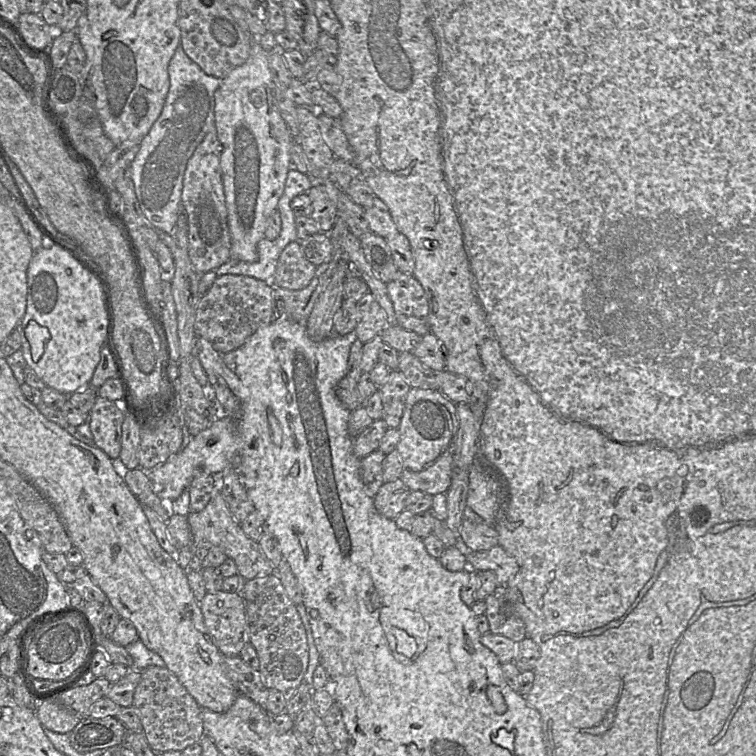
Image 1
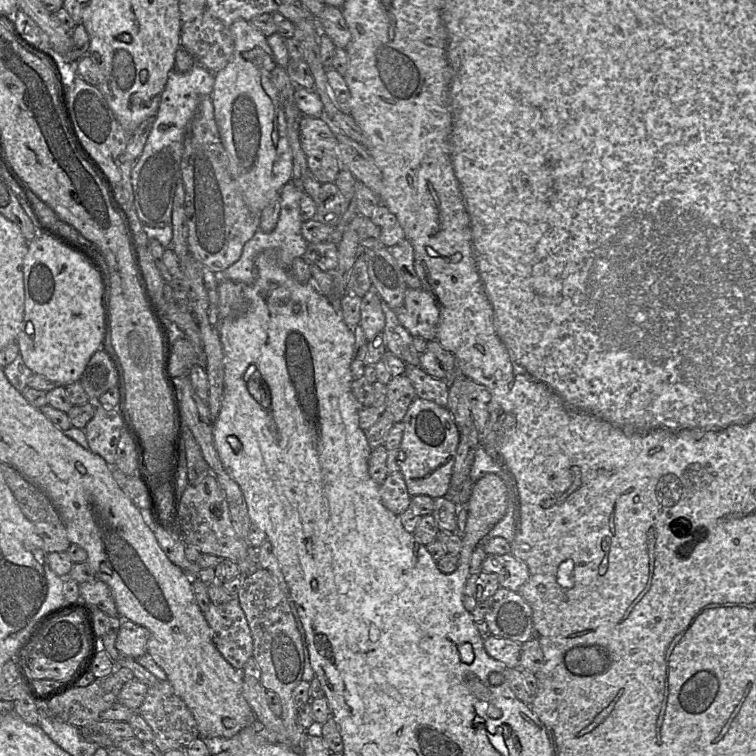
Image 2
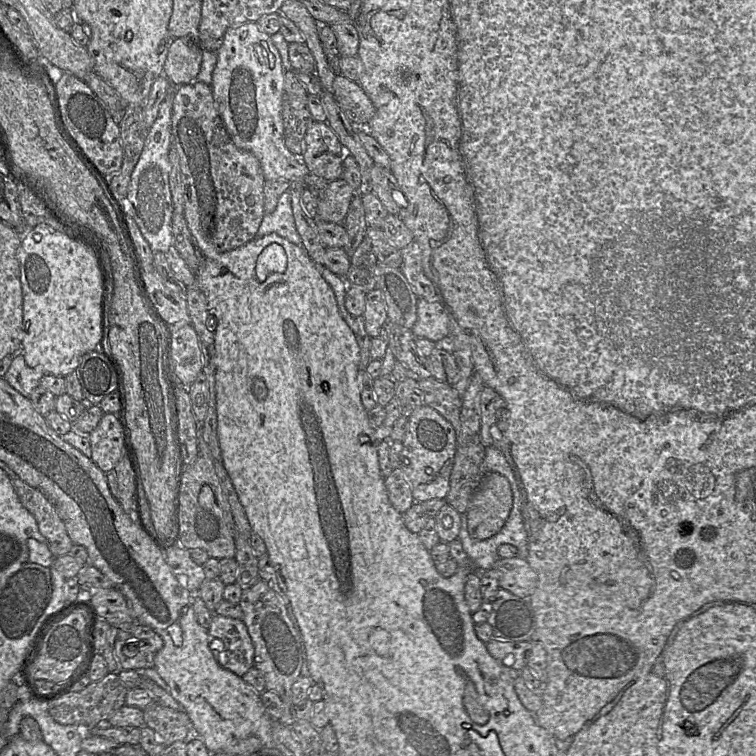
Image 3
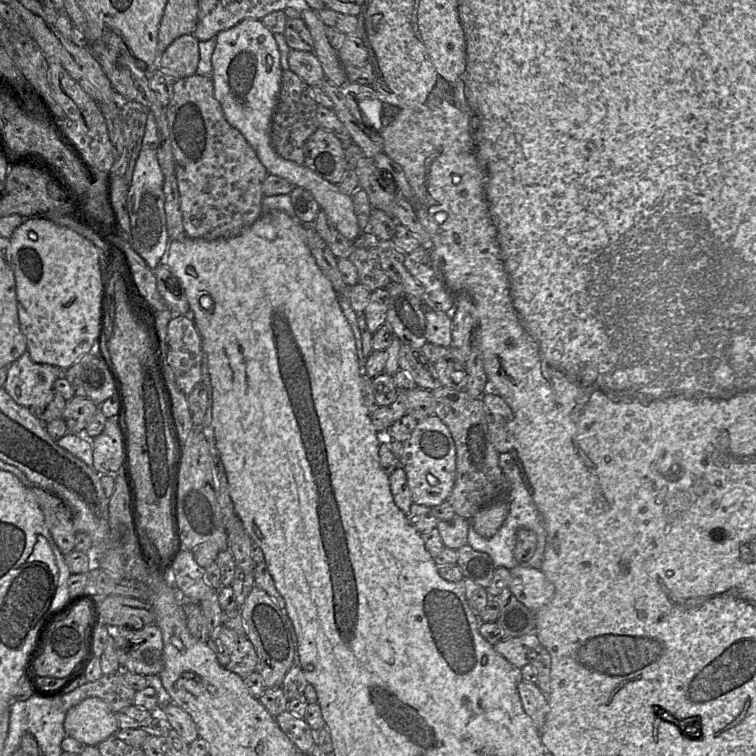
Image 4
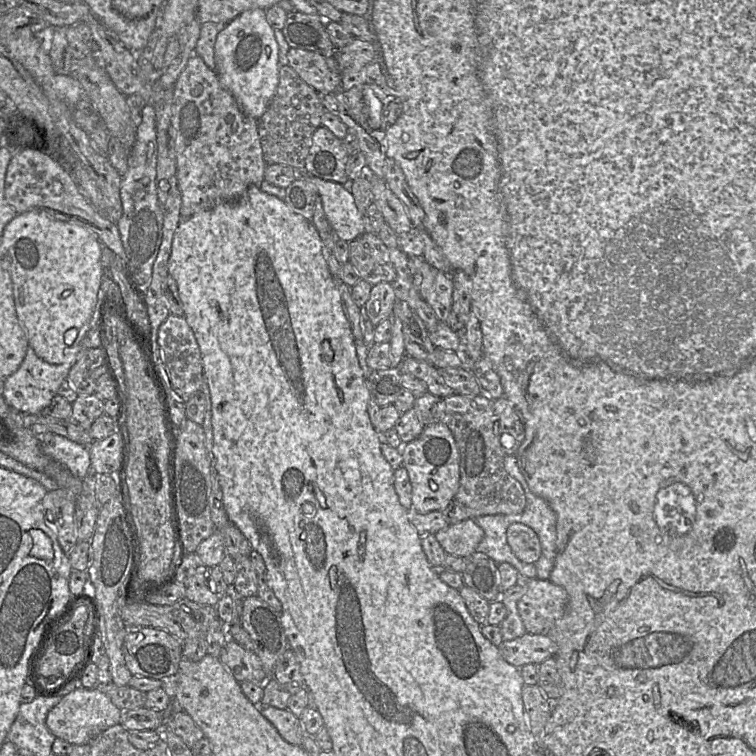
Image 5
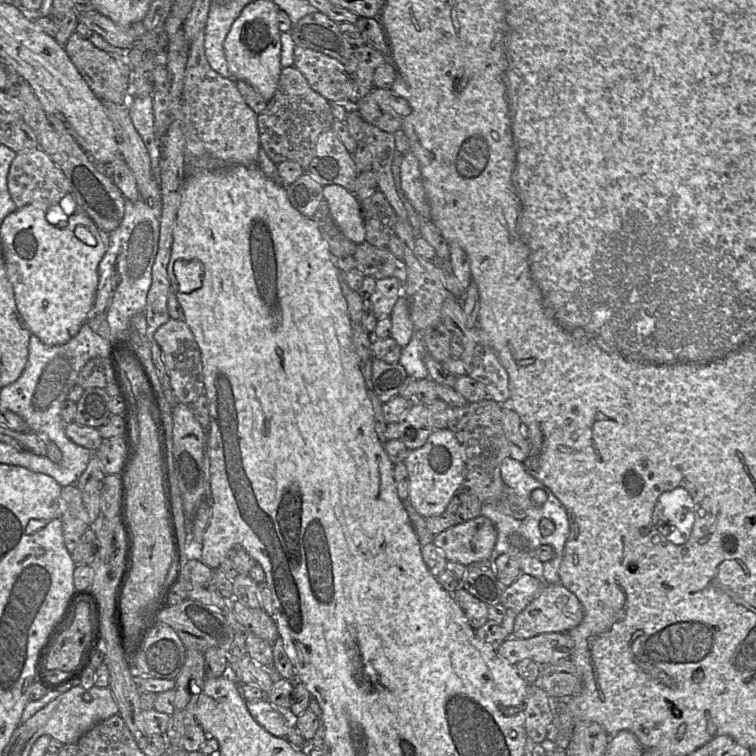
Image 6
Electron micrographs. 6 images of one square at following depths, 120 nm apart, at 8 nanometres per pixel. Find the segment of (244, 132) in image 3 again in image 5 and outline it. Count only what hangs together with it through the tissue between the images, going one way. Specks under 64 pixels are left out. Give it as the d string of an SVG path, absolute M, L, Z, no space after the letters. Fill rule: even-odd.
M249 9L229 22L218 34L214 52L216 73L221 85L234 96L243 113L256 120L267 110L279 83L279 45L274 29L267 22L266 10ZM305 173L301 176L317 188L327 221L339 239L351 242L365 232L363 214L359 212L348 185Z

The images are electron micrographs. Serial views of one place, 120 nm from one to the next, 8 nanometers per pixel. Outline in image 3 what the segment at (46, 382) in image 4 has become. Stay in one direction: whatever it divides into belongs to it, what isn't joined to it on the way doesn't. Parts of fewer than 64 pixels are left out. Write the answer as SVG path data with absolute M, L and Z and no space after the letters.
M21 351L16 353L3 376L4 380L22 396L29 398L32 391L39 386L39 380L46 373L41 366L29 367Z

